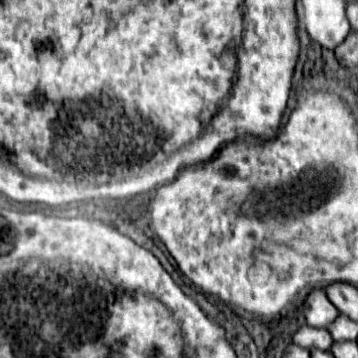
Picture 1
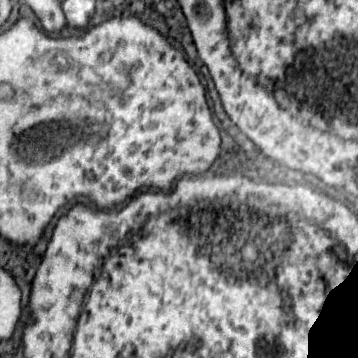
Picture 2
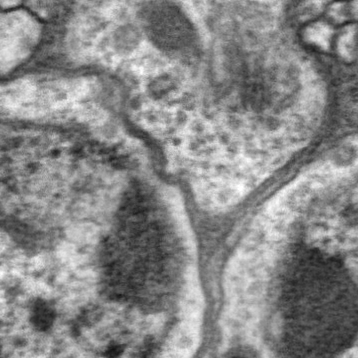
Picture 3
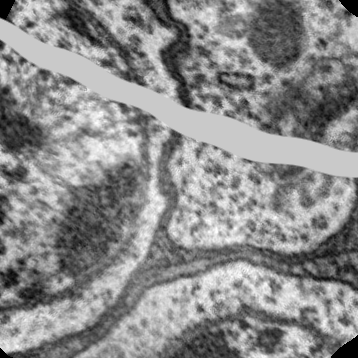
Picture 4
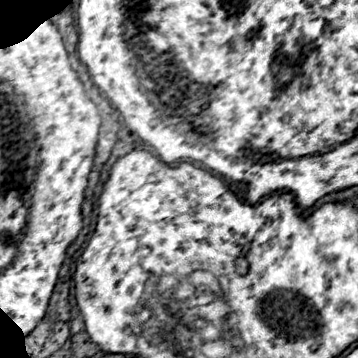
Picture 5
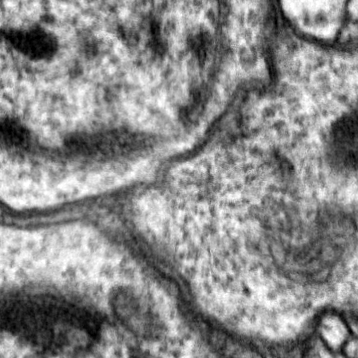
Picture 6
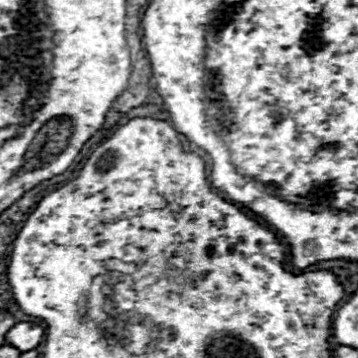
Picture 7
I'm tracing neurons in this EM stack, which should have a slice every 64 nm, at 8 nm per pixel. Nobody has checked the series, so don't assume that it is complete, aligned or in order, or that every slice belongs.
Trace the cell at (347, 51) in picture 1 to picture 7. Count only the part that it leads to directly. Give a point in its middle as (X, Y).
(348, 357)

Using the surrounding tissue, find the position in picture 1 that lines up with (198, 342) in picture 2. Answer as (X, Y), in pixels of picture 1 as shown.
(109, 25)

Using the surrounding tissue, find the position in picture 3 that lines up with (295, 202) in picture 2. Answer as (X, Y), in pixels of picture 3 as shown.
(188, 297)

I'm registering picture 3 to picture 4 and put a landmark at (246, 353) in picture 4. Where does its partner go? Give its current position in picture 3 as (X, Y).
(344, 244)

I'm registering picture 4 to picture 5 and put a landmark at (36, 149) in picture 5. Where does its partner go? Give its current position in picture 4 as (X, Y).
(191, 340)

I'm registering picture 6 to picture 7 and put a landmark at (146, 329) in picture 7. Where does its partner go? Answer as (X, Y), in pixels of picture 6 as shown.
(331, 222)

